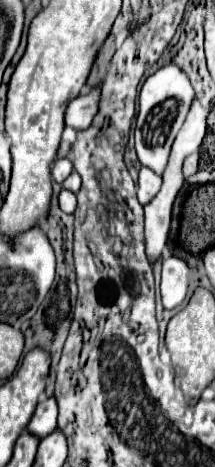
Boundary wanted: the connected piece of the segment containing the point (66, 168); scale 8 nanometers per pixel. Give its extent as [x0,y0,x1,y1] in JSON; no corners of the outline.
[52,157,72,183]

